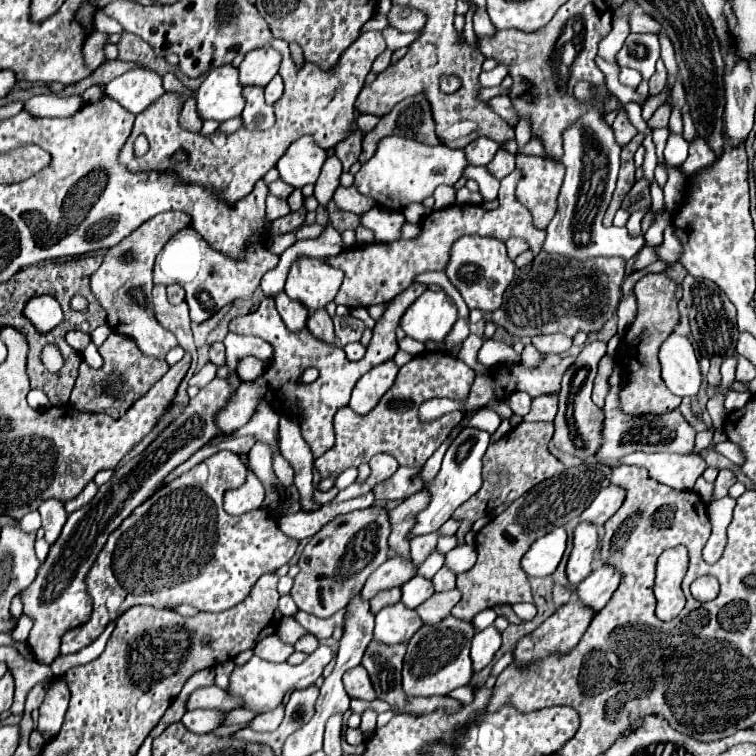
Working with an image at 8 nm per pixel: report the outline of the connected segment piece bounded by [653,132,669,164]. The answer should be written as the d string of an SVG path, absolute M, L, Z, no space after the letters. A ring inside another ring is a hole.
M653 132L653 142L657 146L657 164L663 164L665 158L663 158L663 148L665 148L665 140L667 140L669 132Z

